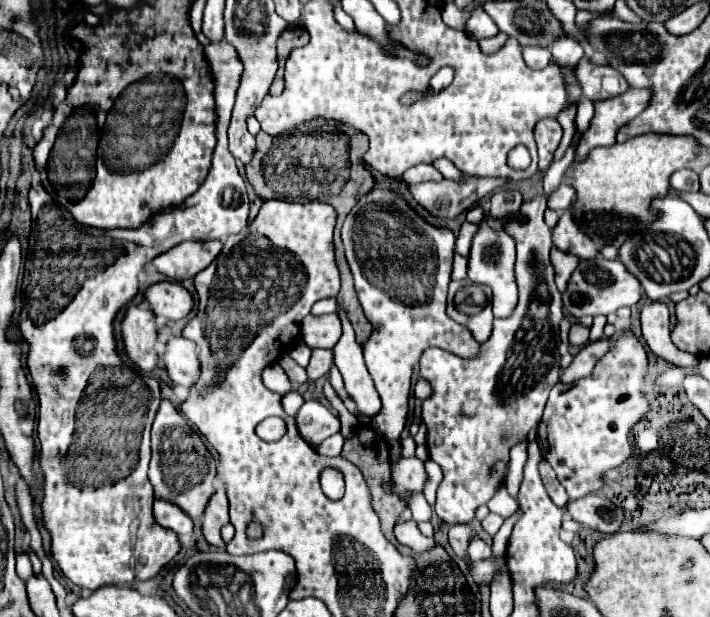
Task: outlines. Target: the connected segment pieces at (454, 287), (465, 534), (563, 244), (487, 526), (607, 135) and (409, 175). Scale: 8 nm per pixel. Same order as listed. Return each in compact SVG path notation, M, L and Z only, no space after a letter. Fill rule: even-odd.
M459 281L450 282L446 312L448 316L459 324L468 326L468 328L472 330L474 338L476 338L478 342L486 342L486 340L490 338L490 332L492 332L492 320L494 320L492 308L490 308L490 304L488 304L488 306L486 306L482 312L478 312L478 314L474 315L467 315L459 312L455 307L453 300L456 292L462 287L463 284Z
M454 524L450 526L448 530L448 538L450 538L450 546L454 550L456 556L460 556L462 560L470 560L468 556L468 546L470 546L470 540L474 536L474 530L468 526L468 524Z
M570 208L560 216L556 228L552 230L552 240L556 248L576 254L578 258L584 258L584 260L594 258L598 254L596 244L578 228L578 224L574 224L574 216Z
M488 516L486 520L482 520L482 528L484 528L490 536L494 536L494 534L500 530L502 522L504 522L504 518L500 518L500 516Z
M630 88L626 94L602 100L594 104L594 120L590 128L580 134L576 144L576 160L586 160L588 152L598 146L612 146L616 144L616 134L622 124L628 124L636 118L648 104L650 92Z
M418 164L409 168L402 176L408 184L417 184L425 181L441 181L443 179L440 172L431 164Z

